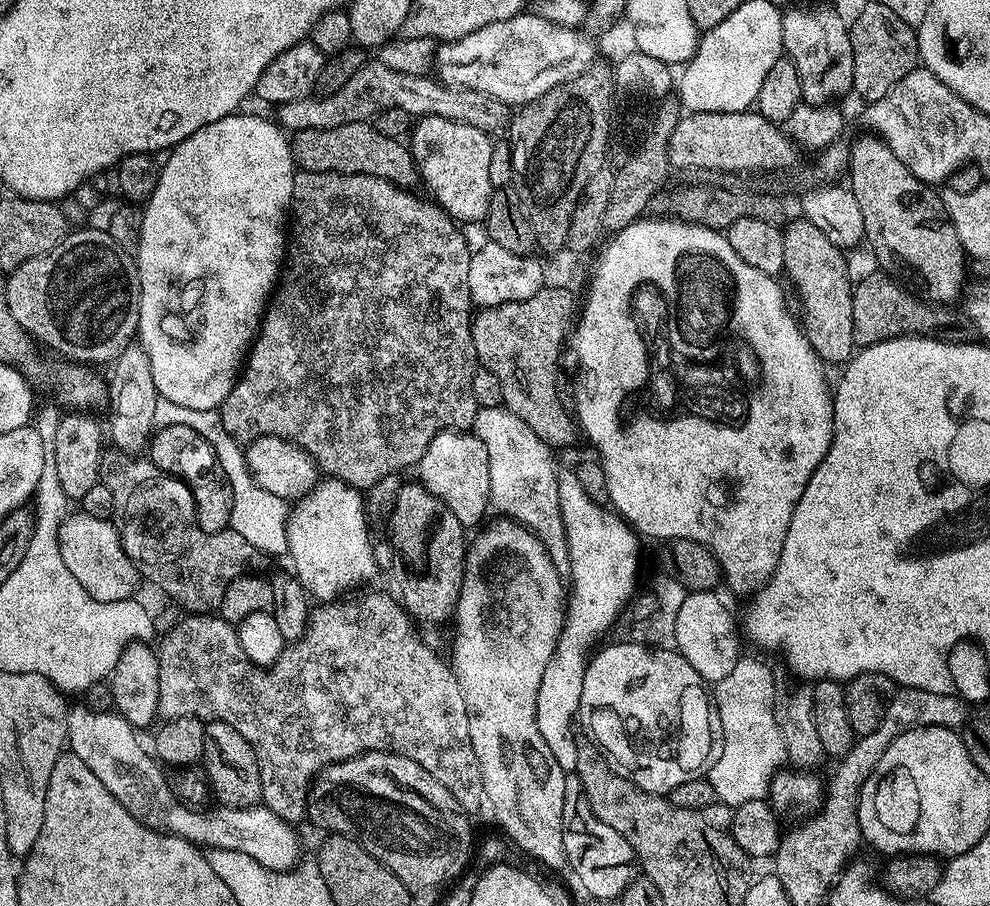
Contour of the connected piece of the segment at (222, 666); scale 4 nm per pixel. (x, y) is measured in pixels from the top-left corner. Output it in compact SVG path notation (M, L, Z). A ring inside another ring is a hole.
M368 592L365 596L358 597L357 600L337 598L317 603L309 611L308 624L305 625L304 632L296 640L291 641L281 655L265 668L256 664L243 652L243 648L239 644L237 629L229 620L224 620L219 614L185 615L183 617L185 620L178 621L165 634L164 641L160 646L158 645L160 684L172 684L172 680L168 680L168 672L172 672L172 668L168 668L168 664L172 664L172 660L176 660L176 664L184 664L184 672L188 672L188 684L196 684L196 688L200 688L200 692L196 692L196 696L200 696L200 704L192 704L192 700L176 700L176 708L172 708L172 704L168 704L168 700L160 700L159 715L164 720L173 720L180 715L194 715L205 722L225 720L230 726L234 726L255 747L260 766L260 777L262 778L260 798L263 807L278 814L278 818L282 818L293 826L299 825L298 822L303 817L305 819L310 801L310 789L319 777L321 770L343 760L362 756L365 752L396 752L399 756L410 758L414 762L418 762L418 766L422 766L422 770L426 770L435 780L442 782L442 786L446 786L446 790L450 790L450 794L454 794L454 798L463 812L475 814L475 812L485 811L486 786L482 782L482 770L478 766L478 758L474 754L474 746L470 742L470 722L466 714L466 702L462 698L462 690L458 686L456 673L453 671L451 663L445 657L443 660L416 633L415 626L417 627L417 625L414 623L413 617L408 615L408 609L404 607L403 603L395 595L393 596L388 592Z

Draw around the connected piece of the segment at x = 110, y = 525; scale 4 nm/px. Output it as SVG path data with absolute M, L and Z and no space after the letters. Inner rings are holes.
M79 510L73 511L64 517L64 524L60 528L58 536L60 549L62 550L62 562L66 562L66 570L74 574L74 578L86 590L86 594L93 596L98 602L118 602L119 600L131 600L137 595L136 587L142 584L142 577L120 541L120 533L112 520L94 518L90 514Z

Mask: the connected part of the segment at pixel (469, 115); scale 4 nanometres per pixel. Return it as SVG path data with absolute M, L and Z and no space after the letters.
M366 62L360 67L358 74L354 74L354 78L350 78L350 82L346 82L346 86L342 86L337 92L279 105L278 120L289 133L295 134L306 128L333 128L346 122L371 121L382 110L391 108L406 110L406 114L413 118L450 118L454 122L481 128L489 134L495 133L495 128L500 128L503 124L505 127L510 116L509 105L493 96L487 96L485 92L446 84L431 75L398 74L398 70L390 70L390 66L382 66L379 62Z

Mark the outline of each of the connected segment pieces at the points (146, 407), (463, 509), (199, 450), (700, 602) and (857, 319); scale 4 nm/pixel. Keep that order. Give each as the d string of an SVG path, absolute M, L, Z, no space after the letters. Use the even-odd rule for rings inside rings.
M136 342L128 345L113 363L112 376L108 378L108 411L110 410L110 436L119 451L141 453L154 428L154 407L160 399L150 371L150 360L144 348Z
M475 431L439 432L434 442L426 446L426 454L422 454L418 471L418 483L434 494L434 498L442 501L464 529L475 529L475 524L490 512L490 454L486 454L486 446L478 439Z
M166 426L151 437L150 459L169 476L183 480L190 490L196 507L196 521L202 530L207 532L223 532L230 525L230 510L232 509L232 487L228 485L225 476L210 442L202 438L190 426Z
M715 591L688 592L685 600L677 606L676 621L672 624L675 651L686 658L696 673L712 686L734 670L734 662L738 662L742 655L742 636L738 631L737 617L736 620L732 617L731 610L716 595Z
M880 270L875 271L862 277L860 281L857 279L852 289L853 342L857 349L869 348L896 336L931 336L951 338L956 342L973 339L972 321L963 311L952 306L931 303L901 286L891 275Z

